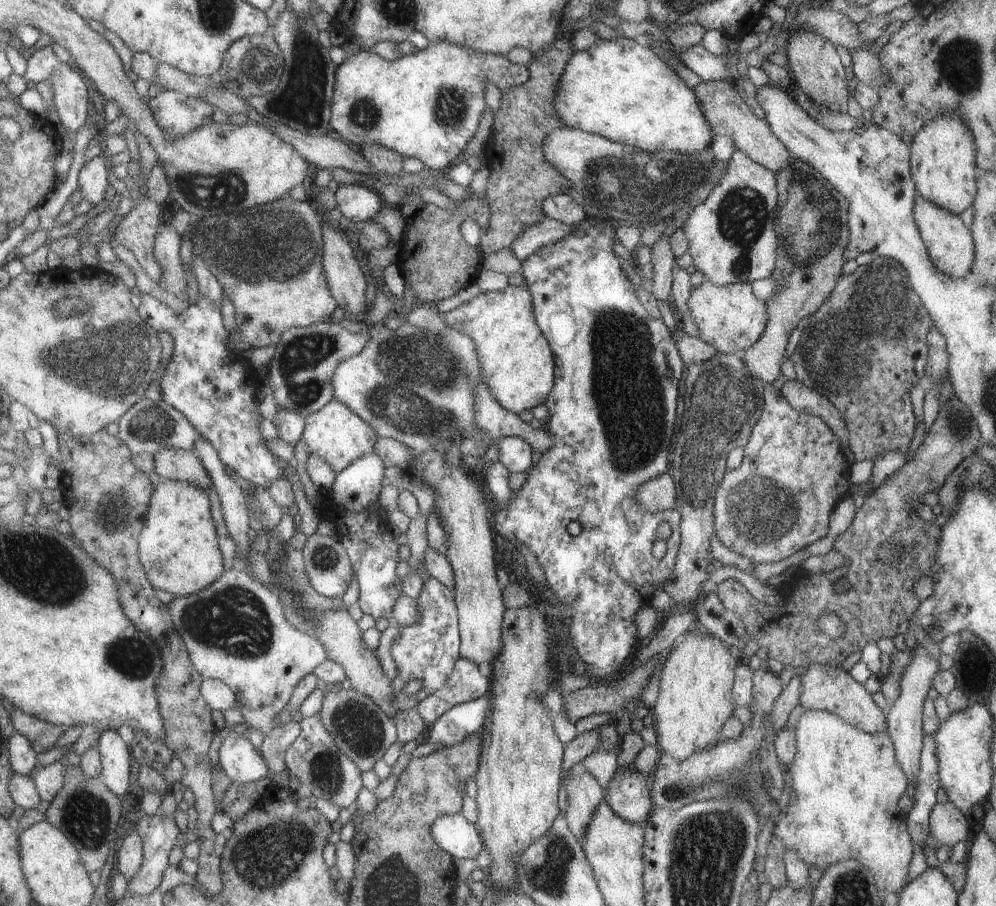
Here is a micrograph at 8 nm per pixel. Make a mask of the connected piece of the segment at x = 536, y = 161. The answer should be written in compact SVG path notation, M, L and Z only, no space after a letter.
M561 30L561 36L553 44L535 56L525 68L528 77L525 84L501 93L499 108L493 112L492 133L488 145L482 152L486 157L488 177L485 184L486 202L490 209L487 226L478 238L477 247L481 255L499 252L531 224L543 220L541 200L547 196L569 191L569 182L543 158L541 142L555 128L563 128L561 120L553 110L553 98L557 82L563 74L567 60L573 56L573 46L569 44L571 34Z

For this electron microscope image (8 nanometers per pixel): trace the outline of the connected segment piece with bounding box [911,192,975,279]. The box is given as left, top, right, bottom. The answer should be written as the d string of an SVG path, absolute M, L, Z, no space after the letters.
M917 192L913 198L911 214L913 214L921 242L925 245L933 266L951 278L963 279L967 277L969 270L971 270L971 264L973 264L973 252L975 250L973 250L971 231L963 224L961 217L935 206L927 198L919 196Z

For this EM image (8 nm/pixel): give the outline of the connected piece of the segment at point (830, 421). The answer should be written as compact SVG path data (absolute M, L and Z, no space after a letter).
M784 381L780 387L780 393L787 404L791 408L795 408L797 412L805 412L811 416L819 416L825 426L833 432L833 436L837 438L839 446L843 444L849 450L849 438L845 428L845 422L841 418L838 410L819 392L815 392L812 388L805 386L802 381Z

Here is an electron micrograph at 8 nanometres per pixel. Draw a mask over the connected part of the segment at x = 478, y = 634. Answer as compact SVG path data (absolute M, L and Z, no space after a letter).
M410 450L411 464L403 470L413 472L433 491L431 512L437 514L439 524L445 532L447 552L445 558L453 570L453 598L458 620L459 648L461 657L473 664L491 664L501 652L501 620L506 608L501 600L501 588L495 579L493 558L493 536L489 514L493 506L485 503L479 490L471 481L470 472L463 464L445 463L447 454L439 450L414 452Z

